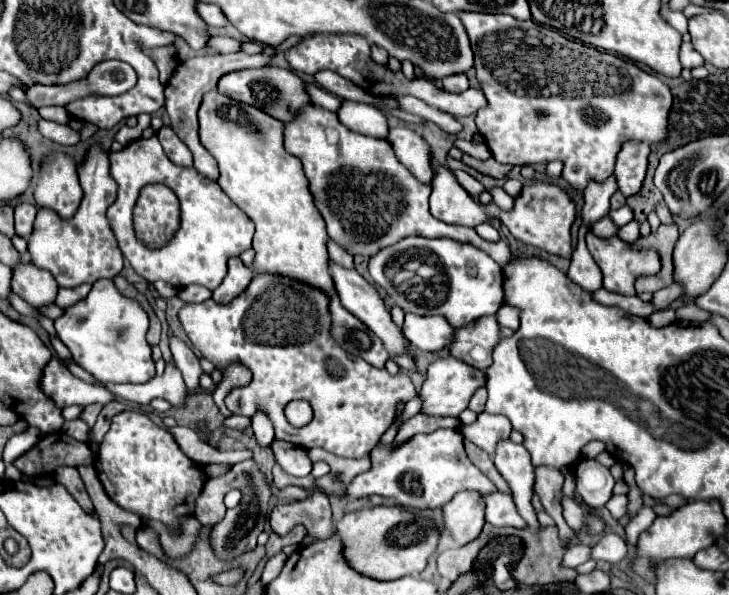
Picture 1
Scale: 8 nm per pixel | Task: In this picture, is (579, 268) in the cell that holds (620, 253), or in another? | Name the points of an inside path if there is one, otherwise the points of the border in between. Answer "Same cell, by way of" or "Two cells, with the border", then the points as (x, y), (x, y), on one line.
Two cells, with the border (590, 231), (586, 234), (586, 244), (590, 254), (592, 254), (592, 258), (594, 258), (594, 262), (602, 270), (603, 287)

